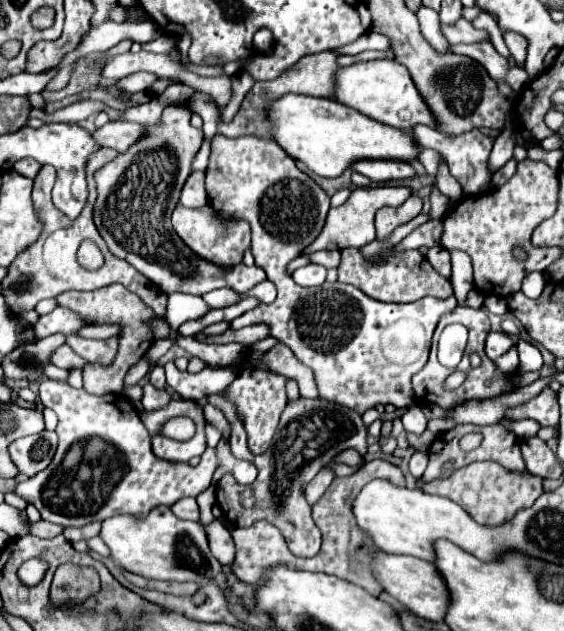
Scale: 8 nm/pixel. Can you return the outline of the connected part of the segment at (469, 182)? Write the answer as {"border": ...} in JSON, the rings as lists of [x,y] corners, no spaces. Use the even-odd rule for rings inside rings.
{"border":[[[415,125],[413,133],[415,133],[415,139],[419,141],[421,147],[431,147],[431,149],[441,153],[441,157],[447,161],[447,165],[451,169],[451,175],[461,183],[465,195],[477,195],[477,193],[481,193],[481,189],[485,191],[485,189],[491,187],[493,171],[489,169],[489,155],[491,155],[495,137],[483,135],[479,129],[449,137],[449,135],[441,133],[441,131],[435,131],[435,129],[425,127],[425,125]]]}

